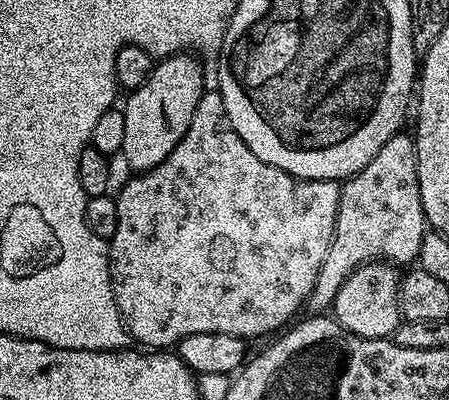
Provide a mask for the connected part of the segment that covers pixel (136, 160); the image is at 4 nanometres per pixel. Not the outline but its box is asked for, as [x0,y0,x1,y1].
[120,52,204,174]

